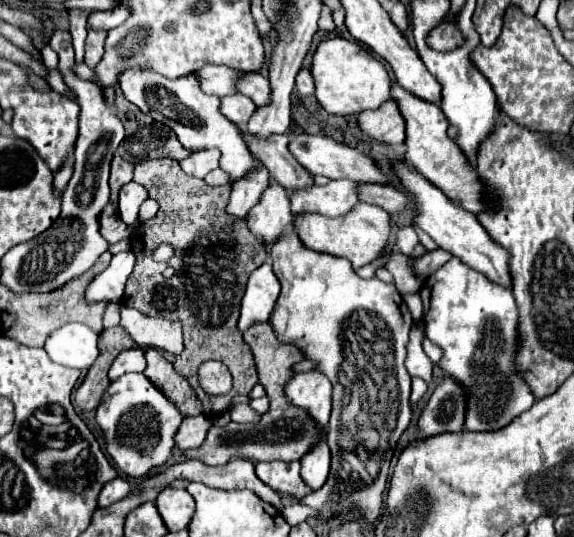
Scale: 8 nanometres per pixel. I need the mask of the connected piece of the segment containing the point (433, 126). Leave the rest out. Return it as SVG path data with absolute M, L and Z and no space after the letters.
M392 81L390 97L398 103L398 109L406 123L406 147L408 147L406 161L412 163L416 171L422 173L430 183L442 189L444 195L448 195L454 201L458 199L458 203L466 211L480 213L484 209L484 203L482 203L482 185L478 183L478 173L474 167L470 167L470 163L466 161L458 145L450 141L450 137L446 135L448 119L444 117L442 109L434 103L426 103L424 99L418 99L414 93L406 91L396 81Z

